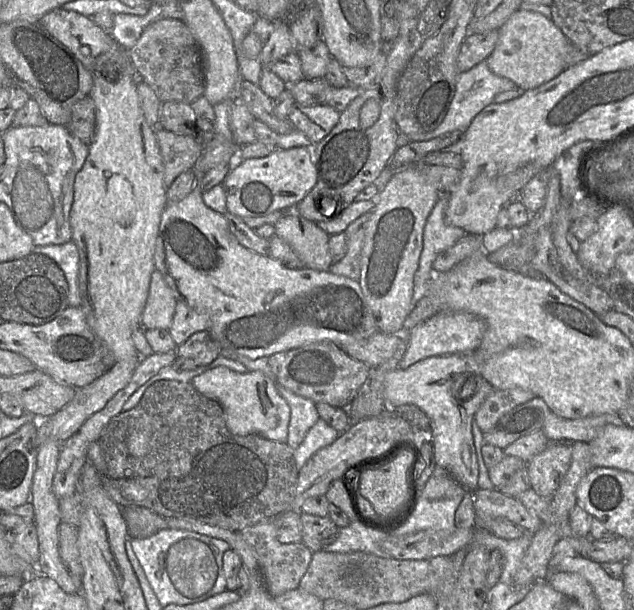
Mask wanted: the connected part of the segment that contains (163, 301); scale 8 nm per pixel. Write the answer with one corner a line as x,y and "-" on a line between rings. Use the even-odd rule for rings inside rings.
155,270
152,273
149,294
142,313
141,326
147,330
171,327
177,299
165,282
162,274

